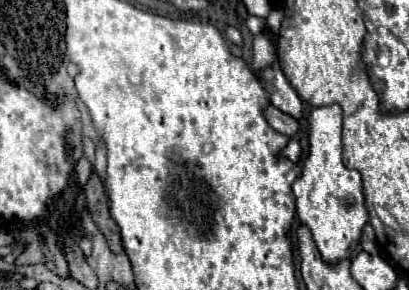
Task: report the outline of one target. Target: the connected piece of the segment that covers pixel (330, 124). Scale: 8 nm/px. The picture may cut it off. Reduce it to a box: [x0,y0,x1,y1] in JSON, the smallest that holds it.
[293,104,369,264]

